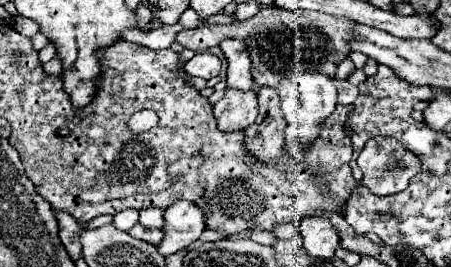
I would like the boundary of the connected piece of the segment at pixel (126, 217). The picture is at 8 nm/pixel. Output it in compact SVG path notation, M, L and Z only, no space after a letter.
M126 209L126 211L122 211L122 213L116 213L114 219L112 219L112 223L114 223L116 229L120 229L120 231L128 231L130 227L134 227L134 225L138 223L138 211L134 211L134 209Z

